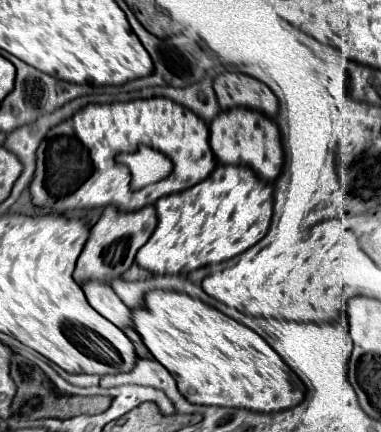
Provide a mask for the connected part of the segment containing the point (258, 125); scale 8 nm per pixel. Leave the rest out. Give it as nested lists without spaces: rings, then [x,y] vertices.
[[[231,108],[231,110],[221,112],[217,120],[213,120],[209,124],[209,130],[211,130],[209,142],[219,164],[249,166],[253,172],[257,172],[261,180],[269,184],[273,184],[279,178],[283,170],[283,162],[285,162],[285,152],[281,144],[281,132],[275,120],[271,120],[269,116],[263,116],[257,110]]]

